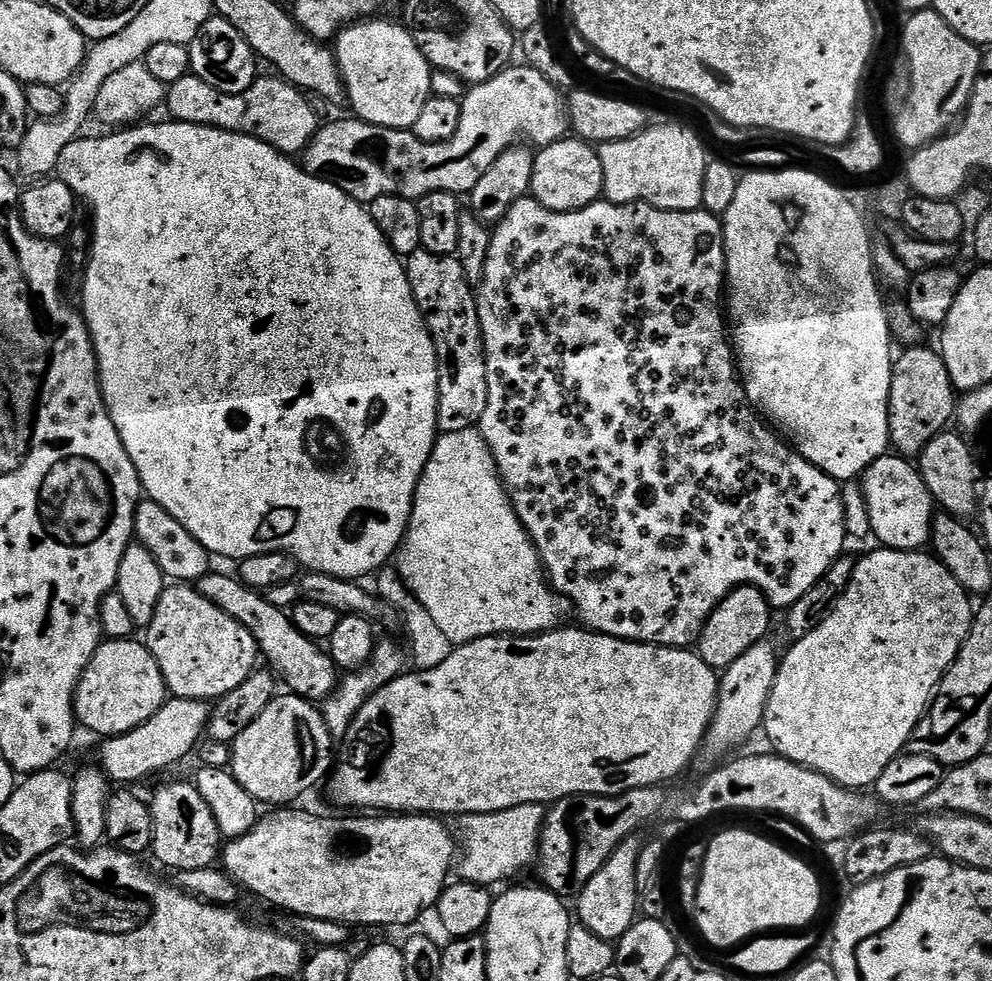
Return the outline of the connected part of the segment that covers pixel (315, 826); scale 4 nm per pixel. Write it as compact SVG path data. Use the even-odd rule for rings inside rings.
M272 810L269 816L261 815L259 819L257 819L255 826L251 828L251 830L244 835L242 838L238 838L237 840L227 841L223 845L222 848L222 868L223 871L228 873L228 877L230 877L237 886L241 889L244 888L248 892L253 892L254 895L257 896L260 900L265 900L268 904L273 904L276 908L285 908L288 911L288 914L292 916L305 916L306 918L320 918L322 920L333 920L334 922L338 922L339 924L347 924L349 926L357 926L356 924L361 924L364 928L392 928L395 924L412 924L416 919L419 918L420 915L423 914L424 911L435 909L436 904L440 901L440 895L443 894L446 885L449 883L450 877L448 877L448 871L453 871L454 861L458 856L458 844L454 839L454 832L447 828L445 821L443 819L437 818L431 814L360 814L357 820L327 820L324 816L311 816L308 812L292 812L296 810ZM340 852L364 852L364 856L356 856L356 860L352 860L352 856L340 856Z

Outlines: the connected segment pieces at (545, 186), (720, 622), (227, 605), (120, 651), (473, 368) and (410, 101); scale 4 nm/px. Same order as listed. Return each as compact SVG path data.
M565 138L539 149L538 158L534 162L530 195L542 206L546 206L546 210L577 212L597 203L603 194L604 175L600 154L589 141Z
M735 588L708 616L696 644L697 655L717 672L723 671L730 663L736 662L750 646L769 635L768 627L772 624L772 615L774 609L759 588Z
M209 571L208 575L195 581L194 587L210 602L214 602L230 618L234 618L250 634L254 634L259 655L269 669L282 681L289 693L301 696L303 700L323 702L336 691L338 669L332 657L315 640L303 636L292 624L292 617L283 608L275 608L257 589L248 588L235 575L227 576L224 572Z
M136 638L126 640L105 639L80 679L76 688L74 715L100 738L121 736L138 726L156 713L164 704L166 689L164 675L158 662L143 643Z
M419 248L414 254L406 257L408 281L416 299L416 305L428 324L432 341L438 354L438 418L436 426L440 432L466 430L479 425L482 414L486 414L488 405L488 371L484 357L484 339L482 326L476 309L476 292L468 283L466 270L462 270L460 261L455 256L439 256L430 254L424 248Z
M369 18L363 22L349 24L334 37L334 51L340 73L344 79L344 91L347 103L352 103L355 119L365 120L368 124L383 128L403 128L411 130L414 122L418 122L418 114L422 114L422 106L426 106L428 97L433 95L431 76L433 67L422 54L418 42L411 31L392 20Z

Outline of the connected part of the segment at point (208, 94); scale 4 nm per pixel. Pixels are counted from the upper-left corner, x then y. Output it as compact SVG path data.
M186 75L174 82L166 92L166 109L173 121L181 124L210 126L234 134L246 134L266 142L283 156L296 158L308 147L322 126L322 119L312 109L313 101L301 89L279 75L257 75L256 80L242 94L222 94L202 78Z

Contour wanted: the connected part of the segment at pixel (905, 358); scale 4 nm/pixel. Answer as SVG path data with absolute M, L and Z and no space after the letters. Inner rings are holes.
M912 346L904 353L895 357L892 366L892 385L890 386L890 398L888 399L888 438L891 447L899 455L905 458L919 457L922 450L939 432L945 431L953 423L957 415L958 393L952 387L952 379L948 368L944 365L944 359L940 357L935 347Z

